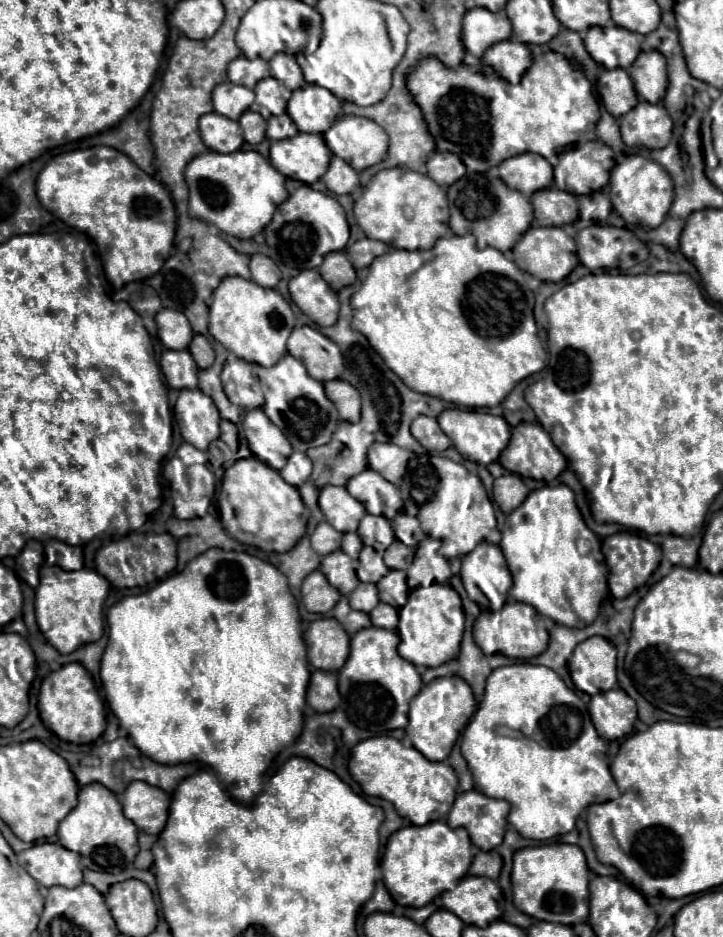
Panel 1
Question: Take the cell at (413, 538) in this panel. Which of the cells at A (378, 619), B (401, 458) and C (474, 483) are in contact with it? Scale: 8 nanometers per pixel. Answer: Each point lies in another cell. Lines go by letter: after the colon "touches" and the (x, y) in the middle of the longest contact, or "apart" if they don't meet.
A: apart
B: apart
C: touches (420, 526)

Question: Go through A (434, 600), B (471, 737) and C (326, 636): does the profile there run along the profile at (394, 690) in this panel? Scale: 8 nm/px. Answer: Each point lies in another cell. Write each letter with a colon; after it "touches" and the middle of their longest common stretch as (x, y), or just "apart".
A: touches (406, 659)
B: apart
C: touches (348, 655)

